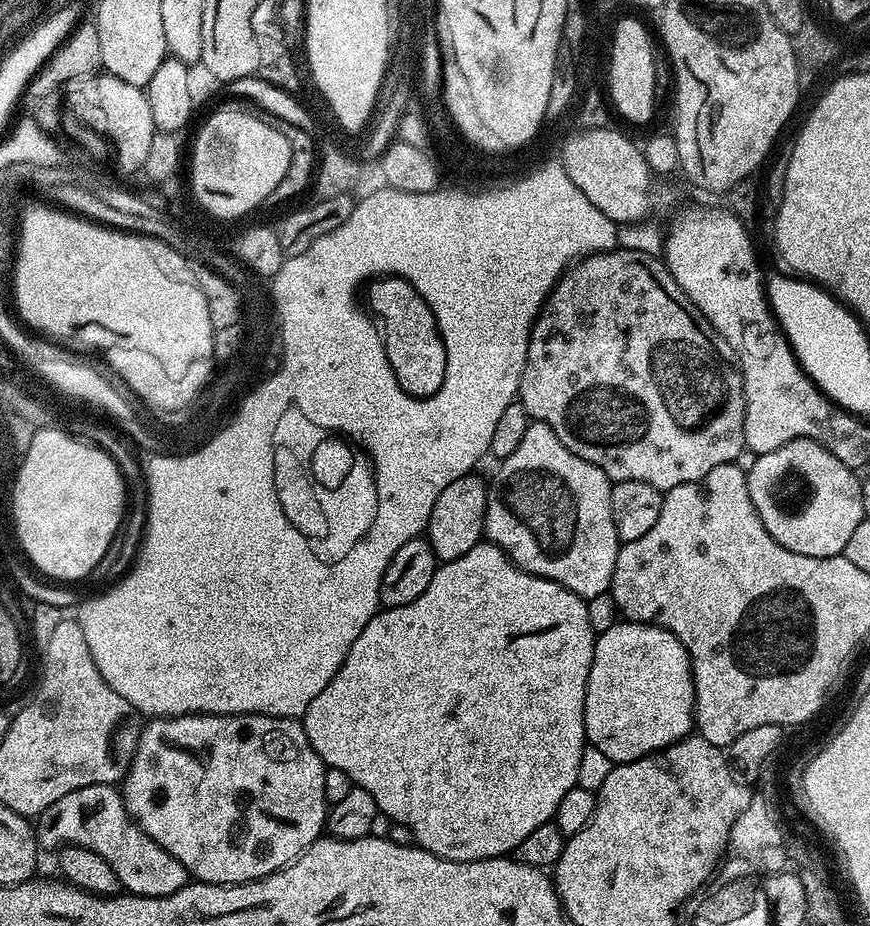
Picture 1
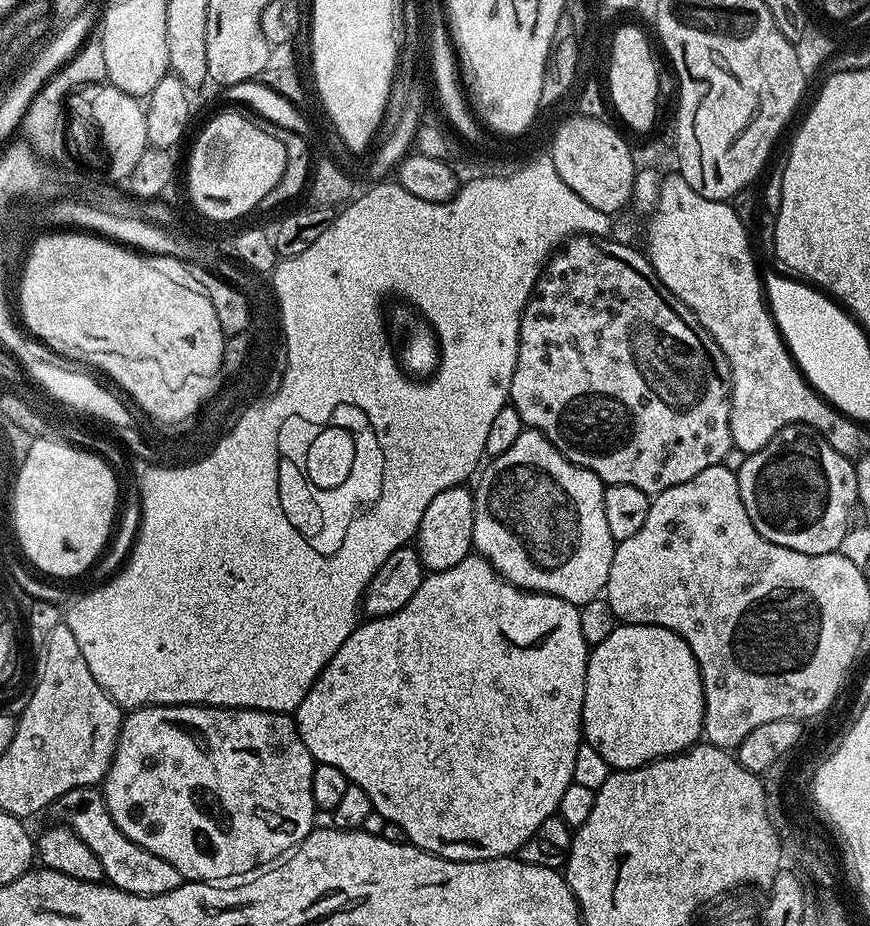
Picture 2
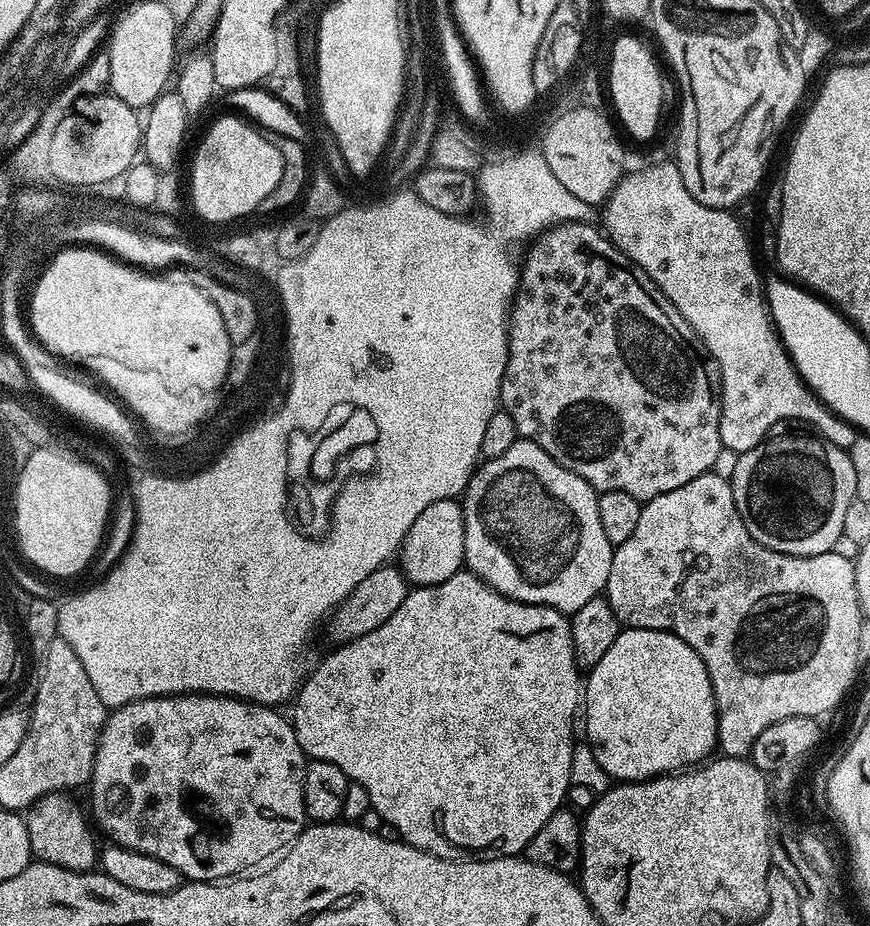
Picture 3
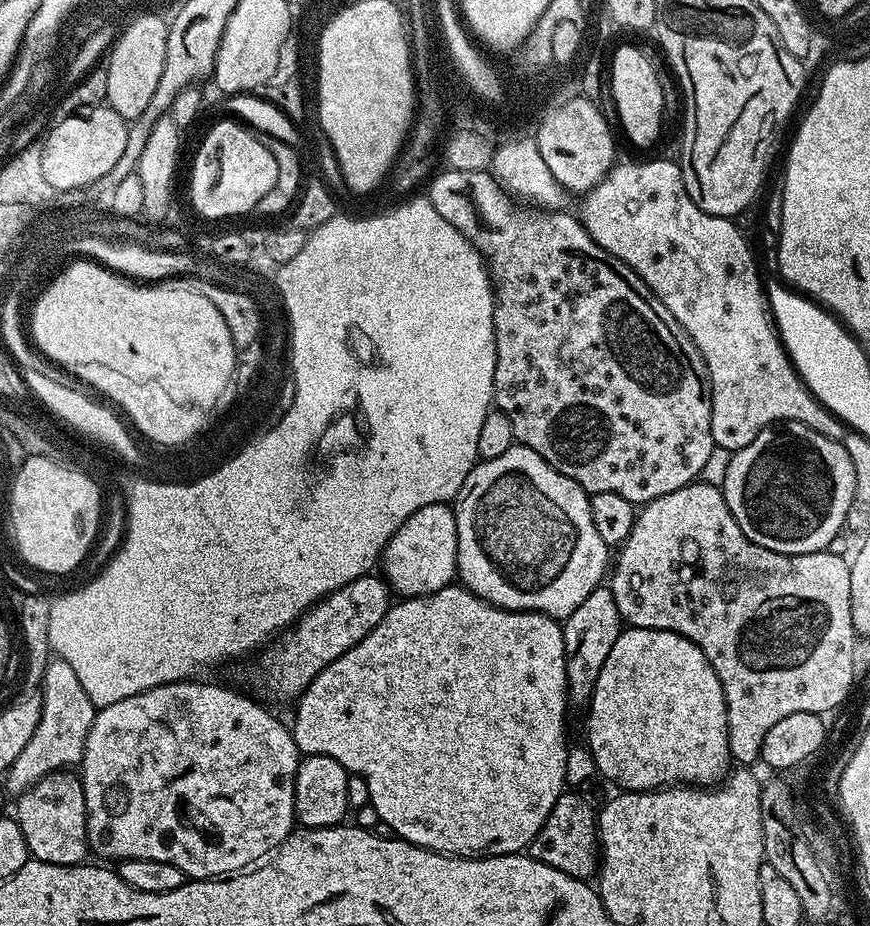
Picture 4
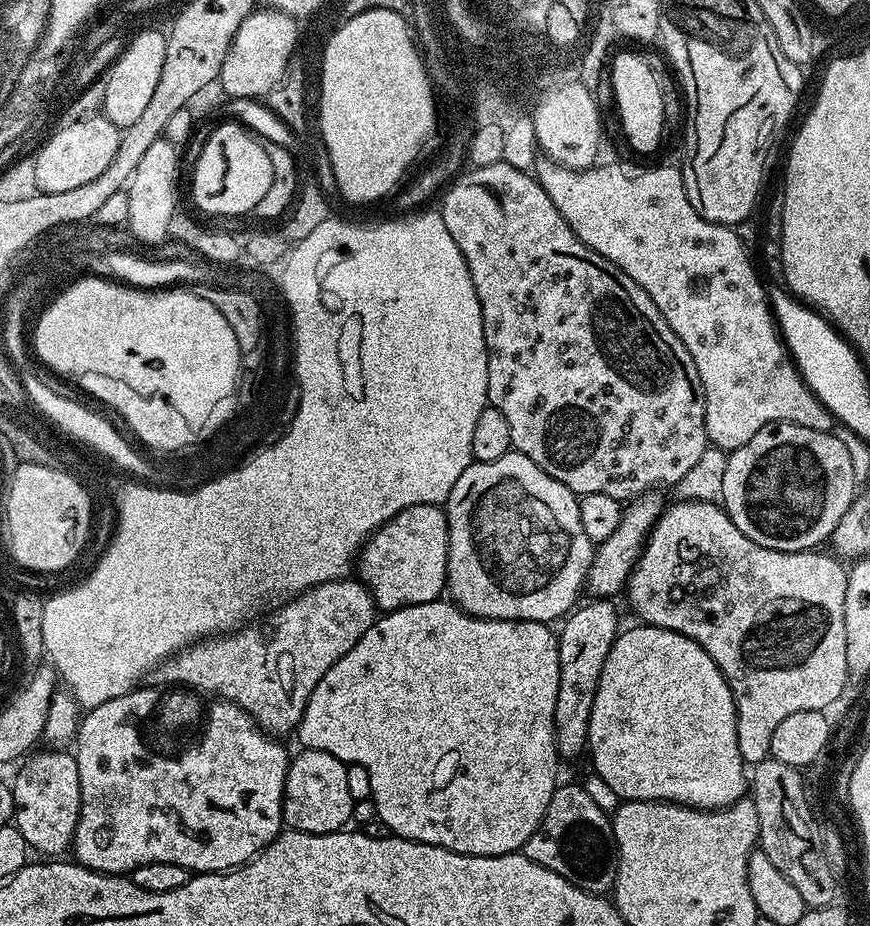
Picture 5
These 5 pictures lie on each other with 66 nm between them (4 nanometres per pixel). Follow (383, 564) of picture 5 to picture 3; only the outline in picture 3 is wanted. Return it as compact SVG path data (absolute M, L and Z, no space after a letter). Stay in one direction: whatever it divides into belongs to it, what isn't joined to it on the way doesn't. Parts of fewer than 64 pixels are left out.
M459 499L430 502L426 510L414 518L414 524L400 544L398 567L408 579L409 585L423 586L441 584L450 574L465 567L466 530L464 529L464 510Z

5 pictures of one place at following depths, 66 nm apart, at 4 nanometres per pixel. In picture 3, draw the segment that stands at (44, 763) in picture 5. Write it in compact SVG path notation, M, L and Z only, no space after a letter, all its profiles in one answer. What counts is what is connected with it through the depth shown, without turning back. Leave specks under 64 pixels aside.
M64 790L45 792L27 809L24 825L30 834L30 846L37 861L69 868L75 872L90 872L98 864L98 847L92 837L89 817L71 800Z

